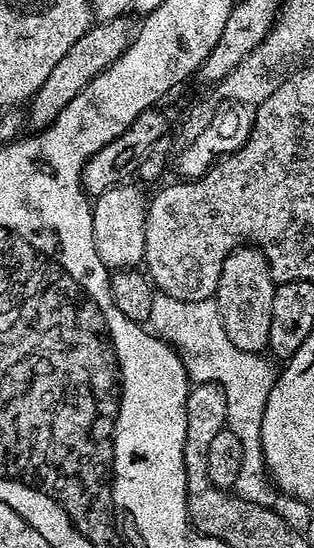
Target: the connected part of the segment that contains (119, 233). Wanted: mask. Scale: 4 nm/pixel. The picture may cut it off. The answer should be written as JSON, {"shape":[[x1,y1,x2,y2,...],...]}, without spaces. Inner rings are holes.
{"shape":[[125,181,117,187,111,187,95,196,92,203,92,224,94,225,94,249,98,249,98,257,109,269,139,268,144,263,144,250,146,249,146,217,148,216,148,203,146,195,132,184]]}

